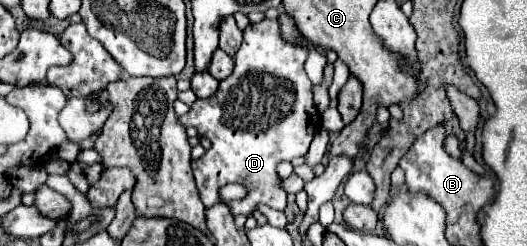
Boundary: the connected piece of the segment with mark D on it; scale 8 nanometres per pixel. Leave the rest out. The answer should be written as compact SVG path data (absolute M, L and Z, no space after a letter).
M262 20L258 24L250 24L244 30L244 42L234 56L234 72L220 82L214 96L206 100L196 100L184 116L178 116L178 122L182 122L184 128L194 126L200 136L206 136L212 142L212 148L202 158L192 162L200 200L206 208L214 206L220 200L218 190L230 182L238 182L248 188L248 196L244 200L228 202L232 214L252 214L254 202L262 202L274 210L286 208L286 192L280 188L276 166L282 160L294 160L298 156L304 156L320 124L320 114L312 102L312 82L304 72L306 58L306 48L296 48L282 40L278 20Z

